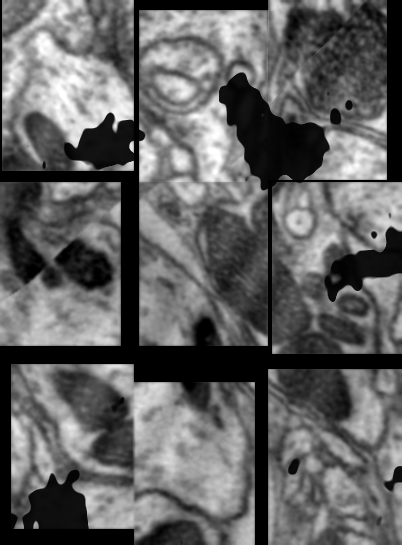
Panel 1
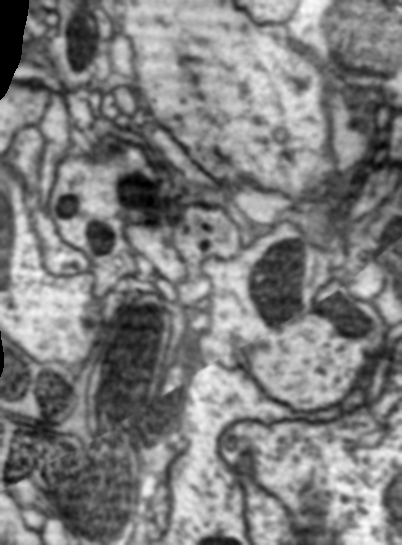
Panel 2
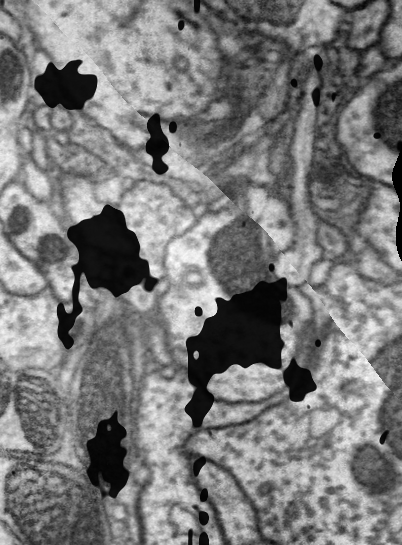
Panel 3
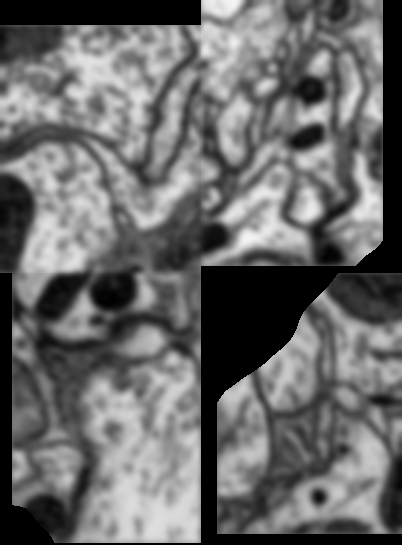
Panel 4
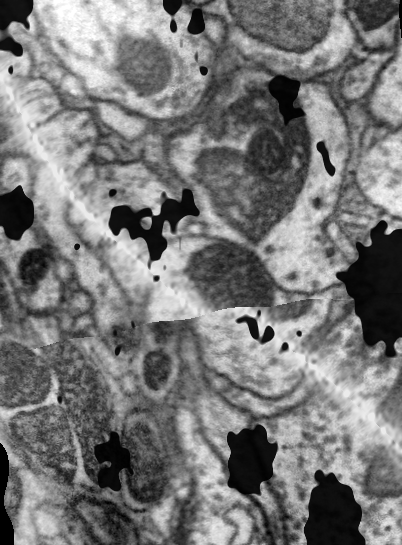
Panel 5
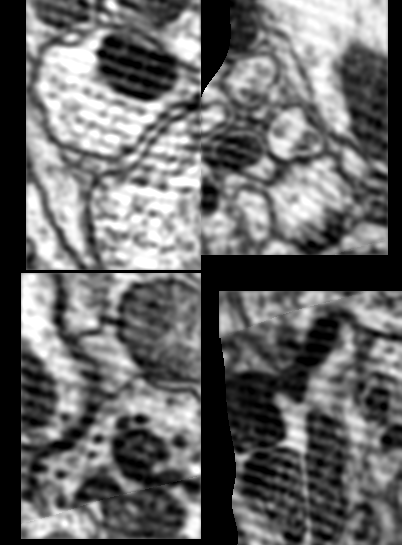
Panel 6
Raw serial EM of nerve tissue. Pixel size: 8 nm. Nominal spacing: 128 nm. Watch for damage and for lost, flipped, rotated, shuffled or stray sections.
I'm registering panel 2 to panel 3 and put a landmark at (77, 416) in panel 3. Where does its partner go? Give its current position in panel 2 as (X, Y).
(89, 410)

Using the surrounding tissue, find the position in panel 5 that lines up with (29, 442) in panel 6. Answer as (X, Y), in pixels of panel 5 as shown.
(149, 112)

